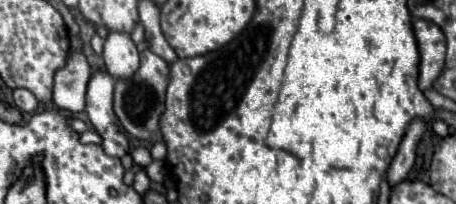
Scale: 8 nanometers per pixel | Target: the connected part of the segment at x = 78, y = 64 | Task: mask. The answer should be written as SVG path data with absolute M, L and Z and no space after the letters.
M71 52L67 64L55 74L53 102L67 112L85 110L85 92L91 78L91 66L81 52Z

